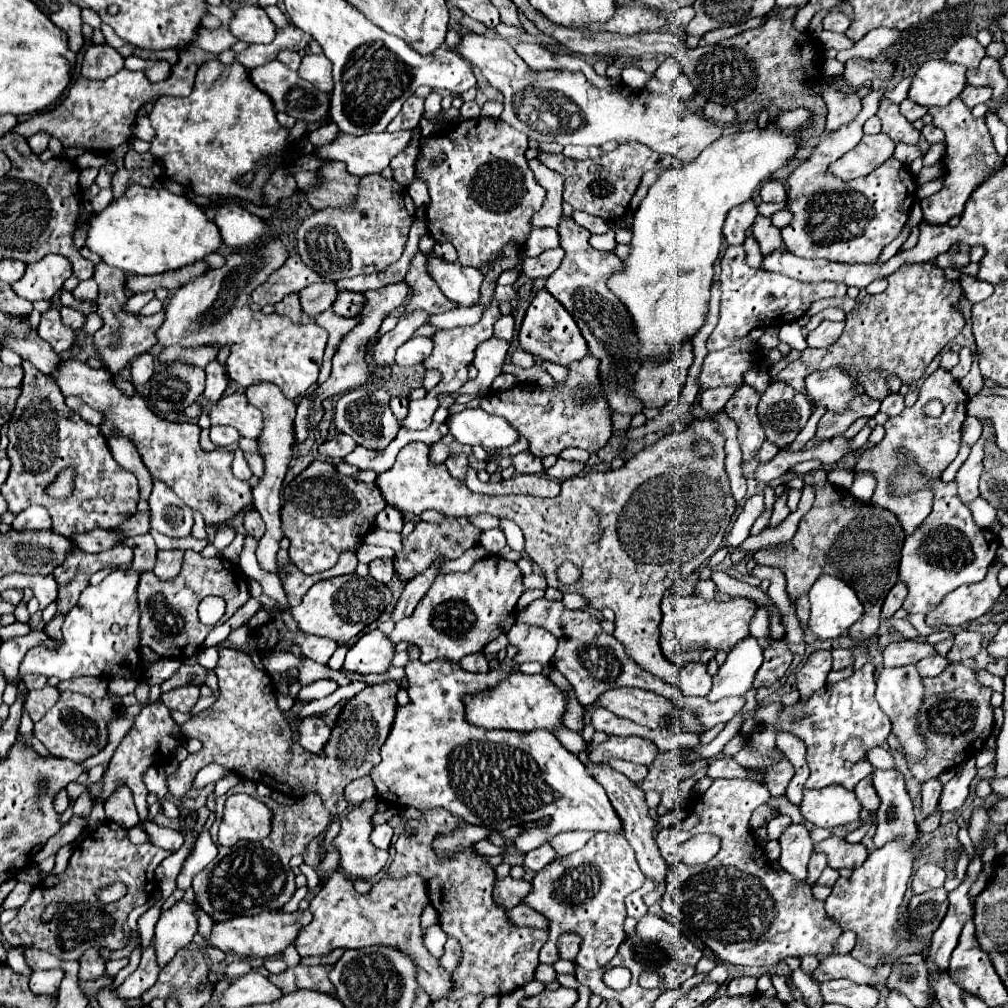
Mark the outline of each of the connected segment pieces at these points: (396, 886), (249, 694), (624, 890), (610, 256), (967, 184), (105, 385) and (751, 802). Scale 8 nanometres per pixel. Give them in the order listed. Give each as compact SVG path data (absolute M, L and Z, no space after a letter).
M335 871L321 891L311 899L313 921L305 925L297 939L295 947L301 957L305 955L329 955L335 949L363 949L371 945L393 947L415 963L415 979L429 997L441 999L451 987L451 973L439 967L439 961L423 945L423 929L419 925L419 915L429 903L427 887L419 875L409 875L407 879L389 879L383 877L367 895L359 895L353 889L353 883L341 873Z
M223 649L215 673L219 679L217 701L209 709L191 715L191 719L181 725L183 735L199 739L203 749L189 755L179 765L175 775L167 777L167 787L175 801L181 803L183 795L193 787L193 779L199 769L209 763L217 763L239 777L265 783L269 789L295 799L317 791L333 817L343 815L347 809L347 801L343 797L345 787L353 779L369 775L371 767L375 767L381 759L379 749L391 731L397 713L395 695L403 681L387 679L383 683L365 687L359 695L349 699L331 731L327 747L321 751L321 755L307 755L299 743L291 741L291 727L277 707L271 677L259 671L253 661L247 659L247 655Z
M599 831L583 849L551 863L547 871L539 871L533 879L533 891L525 899L529 907L535 907L551 921L549 938L540 950L539 962L553 965L560 959L557 937L569 931L583 937L577 963L591 971L605 967L625 939L623 921L627 913L623 901L631 891L643 885L643 877L627 839L621 833L605 831Z
M563 215L557 231L559 231L559 247L565 251L565 257L559 269L547 277L545 289L571 313L589 345L589 353L601 361L599 373L603 379L603 387L607 387L607 401L611 403L611 409L623 415L641 413L639 403L635 403L635 399L627 399L627 383L633 383L633 375L637 375L641 367L641 363L637 361L639 339L635 339L631 331L631 319L627 319L623 303L619 303L619 299L615 299L615 295L607 291L607 275L611 271L619 271L621 259L613 251L593 249L589 245L591 233L585 227L577 225L571 217Z
M955 97L945 107L931 107L929 113L933 115L933 125L943 129L947 141L947 153L943 157L945 185L939 193L925 197L921 201L921 207L923 207L923 221L933 225L945 225L951 217L963 213L963 205L971 197L971 191L975 191L975 187L979 185L979 179L995 171L995 167L1003 167L1005 161L991 147L991 135L987 131L985 117L975 119L971 115L971 109L967 109L959 97Z
M79 359L63 361L51 377L55 379L55 383L59 383L65 397L87 395L85 403L103 413L103 417L115 425L119 435L131 439L151 477L167 483L175 491L175 495L181 497L191 509L201 511L205 525L223 525L245 507L253 505L249 481L237 479L231 471L233 451L217 447L213 453L205 453L199 447L199 425L173 423L157 417L139 391L125 395L121 389L117 389L107 369L93 369Z
M715 779L713 785L703 793L703 797L695 803L693 807L693 813L697 813L701 817L699 825L695 829L691 829L689 833L695 835L695 833L713 833L713 835L719 835L721 839L721 851L705 865L685 865L679 855L675 855L675 851L661 851L661 857L665 859L667 863L667 889L665 889L665 895L661 899L661 909L679 919L679 921L685 921L687 919L687 925L691 925L691 929L695 929L695 935L699 939L703 939L703 943L721 959L721 961L727 961L727 963L735 963L735 965L773 965L773 963L779 963L787 957L805 957L805 955L817 955L817 957L823 957L823 955L831 955L833 953L833 943L835 939L841 935L841 927L839 923L835 923L835 919L831 919L825 911L825 901L819 901L813 897L811 893L811 887L805 885L805 883L797 883L793 875L789 875L787 871L773 871L773 867L767 863L765 859L765 853L761 851L761 847L757 845L751 829L749 829L749 819L751 819L751 813L755 811L755 807L767 803L769 799L769 791L767 787L763 787L763 783L757 783L757 781L751 781L751 779Z

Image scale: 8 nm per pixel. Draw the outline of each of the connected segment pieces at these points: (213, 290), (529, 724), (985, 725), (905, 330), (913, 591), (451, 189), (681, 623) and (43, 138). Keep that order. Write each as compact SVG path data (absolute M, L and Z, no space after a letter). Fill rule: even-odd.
M271 237L267 243L249 251L237 251L225 257L225 265L209 269L207 275L191 279L187 285L175 291L167 301L167 319L157 331L157 339L163 347L169 345L231 345L227 365L231 367L231 379L241 387L267 381L275 383L285 397L297 399L305 395L319 377L323 351L327 345L327 331L315 323L299 325L283 315L263 315L249 309L249 295L269 279L287 261L289 251L279 237Z
M513 671L507 679L499 681L495 687L479 691L477 695L465 695L465 719L471 725L483 729L505 729L505 731L533 731L533 729L563 729L565 697L551 683L549 677L535 673L525 675Z
M951 663L937 677L923 677L923 703L917 711L917 731L925 739L927 755L921 761L909 761L909 771L919 783L937 777L947 769L955 769L969 757L975 757L993 733L993 707L989 705L991 689L977 681L973 669Z
M933 261L921 265L905 265L889 275L887 281L889 287L883 293L863 297L859 307L847 313L845 331L833 345L825 349L807 347L799 359L791 361L775 379L785 381L793 389L805 393L807 375L815 371L827 371L831 367L845 367L845 371L865 387L867 395L879 401L891 393L887 389L889 375L897 375L907 385L919 381L935 355L939 355L965 327L965 317L959 307L963 291L959 279L949 281L945 277L945 271Z
M939 479L931 483L931 487L935 491L933 511L919 531L905 539L901 551L899 579L909 587L909 595L903 603L907 613L929 613L943 601L947 593L955 591L959 585L981 581L987 573L987 567L995 561L995 551L999 547L997 535L993 531L981 529L973 523L971 511L957 495L955 481L943 483Z
M467 119L457 123L455 127L421 139L423 159L419 161L419 175L425 179L431 195L431 203L427 209L427 229L435 237L435 241L449 241L457 249L459 263L469 267L481 267L487 261L493 261L497 253L511 241L519 245L525 243L531 225L529 219L545 199L545 189L535 181L533 171L525 159L527 151L527 135L509 127L501 119ZM439 153L445 153L447 159L441 165L433 165L431 159Z
M673 593L663 597L661 611L661 649L669 661L683 667L693 661L707 665L717 651L731 651L739 641L747 639L751 635L749 623L757 611L757 605L747 597L731 597L727 603L719 603L697 595Z
M35 133L33 137L29 137L29 139L27 139L27 143L29 143L29 147L31 147L31 151L33 151L33 153L41 155L41 153L47 149L49 135L47 135L47 133Z

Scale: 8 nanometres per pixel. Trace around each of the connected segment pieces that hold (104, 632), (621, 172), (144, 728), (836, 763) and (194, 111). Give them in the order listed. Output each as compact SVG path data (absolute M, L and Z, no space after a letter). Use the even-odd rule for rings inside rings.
M117 569L107 575L99 585L89 585L75 609L63 621L63 645L59 651L31 647L19 665L19 675L39 673L45 677L59 677L61 681L93 675L113 677L115 671L121 677L141 677L139 657L139 607L137 607L137 585L141 571Z
M623 143L617 149L603 153L601 157L585 159L585 161L569 159L565 155L551 155L551 153L541 153L537 159L549 169L565 177L563 199L573 209L585 211L589 215L595 215L613 223L627 213L629 201L635 195L643 173L653 169L657 161L661 159L661 155L655 155L655 151L651 151L649 147L643 147L641 143Z
M155 703L155 705L145 705L139 713L139 717L135 719L137 723L133 725L133 729L125 735L125 739L121 741L121 745L117 747L111 763L105 769L103 775L103 793L101 793L101 801L105 803L119 785L127 785L131 789L133 795L133 803L137 813L141 819L146 819L149 813L149 805L147 804L147 789L143 785L143 771L149 769L151 765L159 765L163 761L167 761L171 757L171 751L181 745L185 741L185 737L179 731L179 725L169 717L169 709L163 707L163 703Z
M875 663L863 665L849 679L821 687L809 699L799 699L791 707L781 707L775 725L759 723L749 733L747 745L751 745L759 755L773 755L779 751L775 743L777 731L795 735L807 747L807 765L811 773L803 785L805 789L821 789L827 785L855 789L861 779L873 773L873 765L867 763L865 755L873 747L881 747L891 733L889 719L875 701ZM803 713L809 717L797 719Z
M215 59L205 61L197 71L193 93L181 99L157 99L149 119L157 131L149 151L163 163L165 177L203 197L235 195L261 205L261 187L273 171L257 171L247 187L239 185L237 179L257 169L261 157L269 153L287 155L289 149L289 129L279 125L271 99L255 89L249 79L249 69L237 61L231 65Z

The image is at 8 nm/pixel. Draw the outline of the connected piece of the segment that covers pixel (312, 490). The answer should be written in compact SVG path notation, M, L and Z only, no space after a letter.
M319 459L283 489L283 499L281 523L285 537L291 541L289 557L307 575L333 567L339 551L355 551L375 525L377 513L387 505L375 483L345 477L337 473L335 463Z

